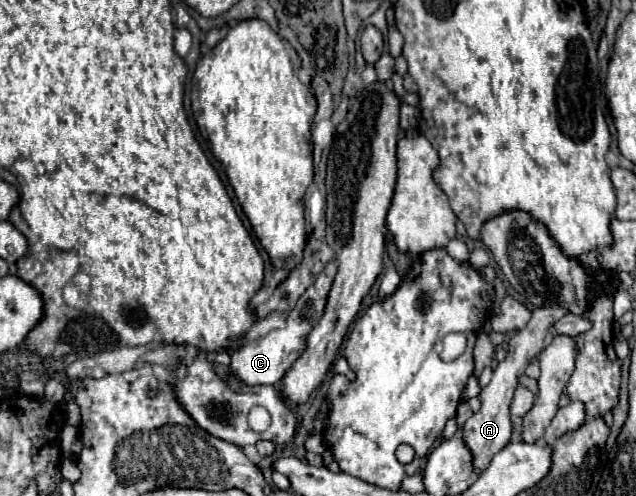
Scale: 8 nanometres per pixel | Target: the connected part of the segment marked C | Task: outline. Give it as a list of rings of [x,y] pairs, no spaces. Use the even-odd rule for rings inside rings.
[[[331,261],[321,271],[317,281],[299,297],[297,305],[289,313],[287,325],[283,329],[275,329],[267,337],[263,337],[261,341],[247,343],[243,349],[239,349],[231,355],[231,371],[243,383],[247,383],[247,385],[273,385],[273,383],[279,383],[283,379],[283,375],[287,373],[287,369],[305,353],[305,337],[309,335],[309,331],[321,319],[321,313],[325,309],[327,295],[329,295],[329,289],[333,285],[335,273],[337,273],[337,261]]]

